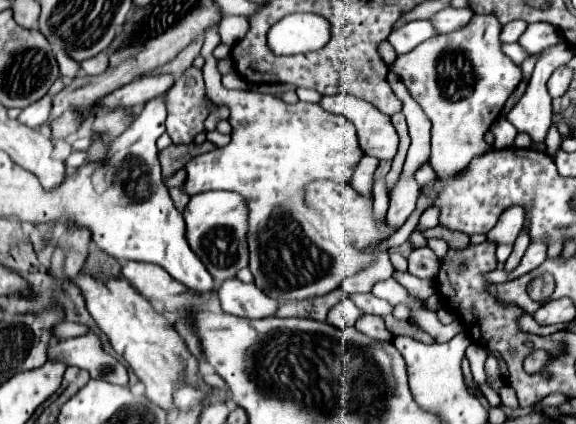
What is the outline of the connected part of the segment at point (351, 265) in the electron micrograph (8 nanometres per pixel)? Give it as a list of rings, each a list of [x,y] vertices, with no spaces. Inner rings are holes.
[[[216,25],[204,33],[204,43],[200,54],[205,59],[202,68],[206,93],[214,103],[226,105],[230,109],[232,141],[216,151],[210,151],[188,161],[186,171],[186,193],[196,195],[212,189],[238,191],[246,197],[250,205],[250,271],[254,283],[274,297],[276,301],[298,301],[308,297],[326,295],[340,287],[340,283],[364,271],[380,251],[400,247],[410,237],[418,224],[421,214],[429,208],[442,182],[434,189],[422,188],[416,208],[408,217],[402,229],[394,233],[386,243],[376,245],[372,251],[354,249],[348,243],[334,243],[326,233],[320,217],[304,205],[302,189],[306,181],[332,179],[338,183],[350,183],[352,169],[362,157],[362,149],[356,139],[356,129],[334,113],[326,113],[320,105],[284,103],[274,95],[250,91],[250,89],[226,89],[218,73],[217,59],[212,55],[214,47],[220,43]]]

